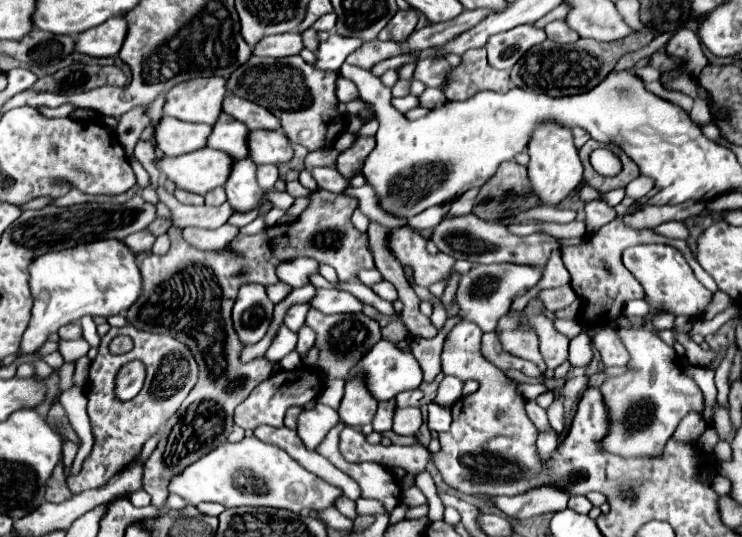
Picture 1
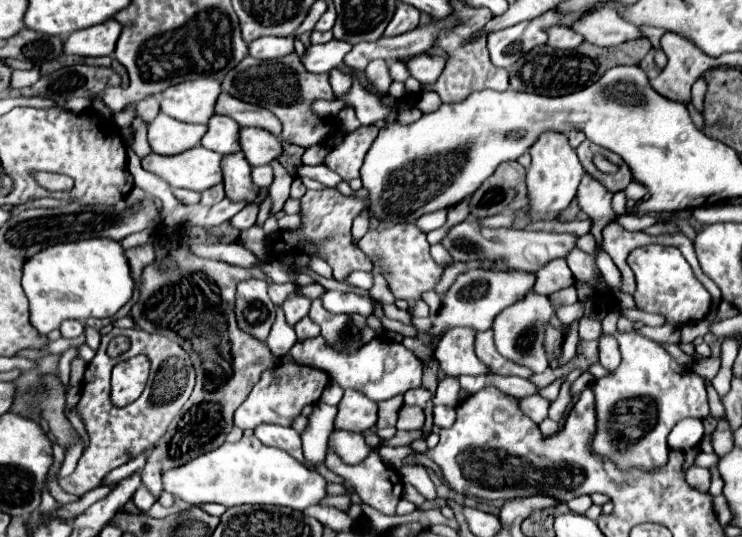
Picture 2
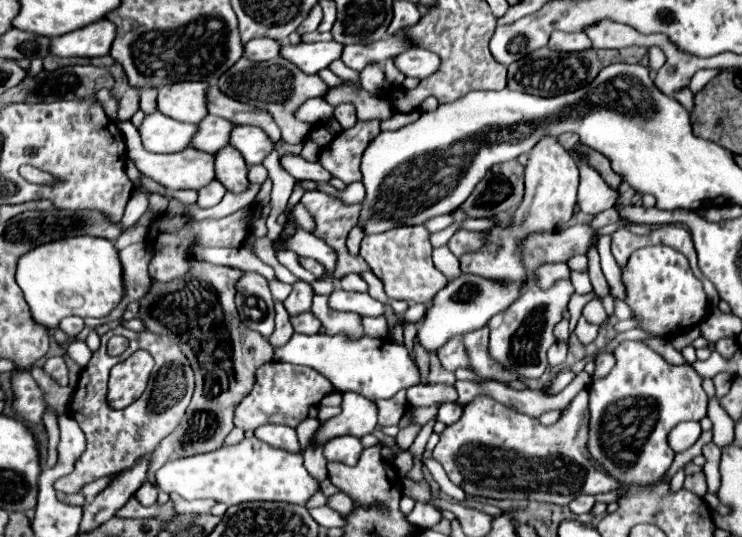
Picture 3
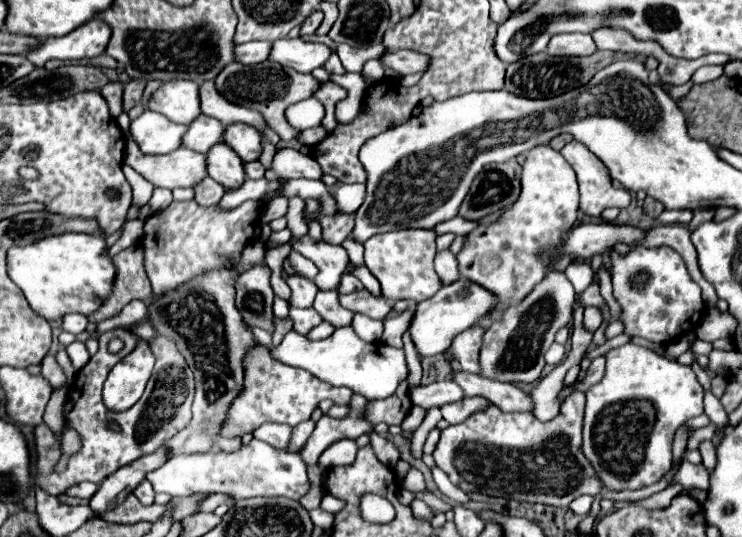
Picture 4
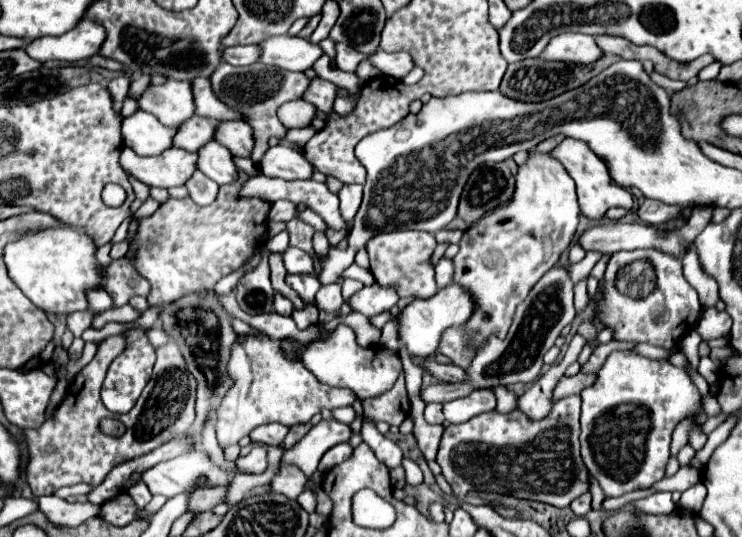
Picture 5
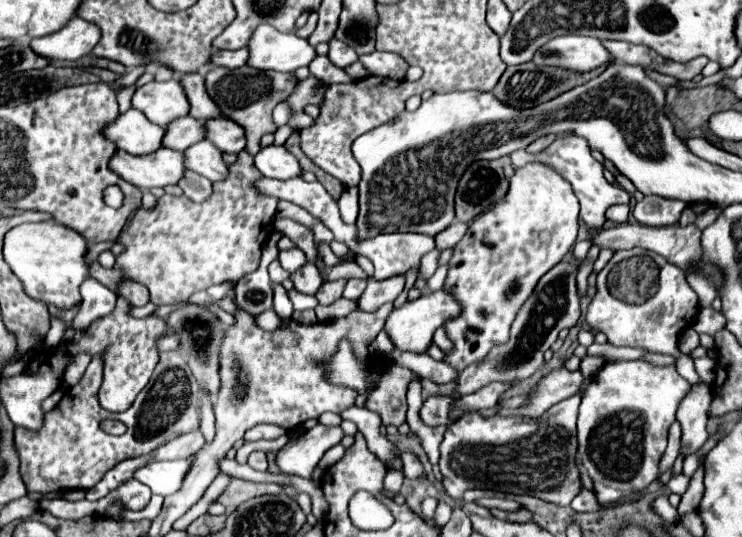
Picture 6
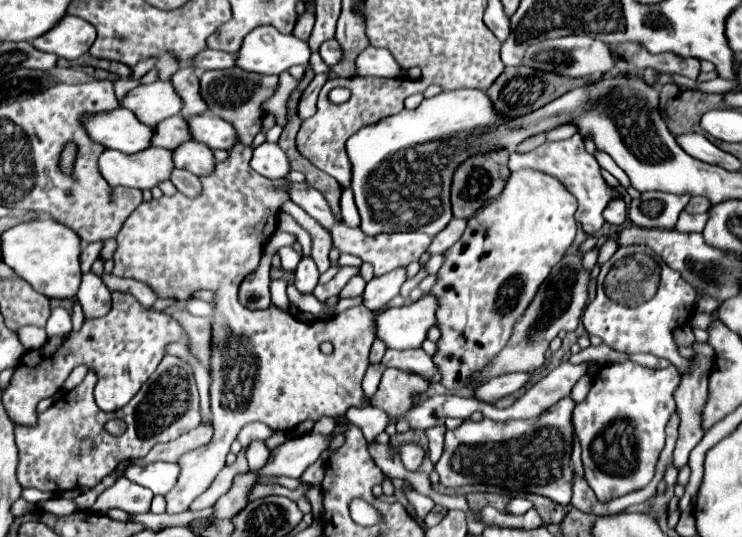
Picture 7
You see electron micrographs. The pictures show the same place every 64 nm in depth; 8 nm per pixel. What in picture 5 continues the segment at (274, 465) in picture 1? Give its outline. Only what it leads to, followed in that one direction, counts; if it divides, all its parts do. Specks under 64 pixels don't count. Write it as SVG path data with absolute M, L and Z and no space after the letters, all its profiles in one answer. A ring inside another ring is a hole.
M254 448L246 458L236 460L240 472L262 474L266 470L266 448ZM188 452L188 456L178 456L166 462L160 462L142 472L140 480L150 488L152 494L162 496L176 496L188 490L198 476L208 478L208 486L224 486L230 484L234 474L224 474L218 466L214 466L204 452ZM290 466L290 474L288 468L280 468L280 474L274 476L270 482L272 492L280 492L288 498L298 498L298 494L304 490L304 484L306 476L296 466Z

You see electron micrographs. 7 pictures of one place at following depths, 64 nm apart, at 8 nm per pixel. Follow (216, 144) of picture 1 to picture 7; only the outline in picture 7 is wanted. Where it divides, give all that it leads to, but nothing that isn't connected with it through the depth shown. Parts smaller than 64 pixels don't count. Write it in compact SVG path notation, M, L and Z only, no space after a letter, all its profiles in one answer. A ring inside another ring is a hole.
M170 116L170 118L166 118L154 126L154 134L152 134L150 144L172 150L186 140L190 140L190 132L188 132L184 118L182 116Z

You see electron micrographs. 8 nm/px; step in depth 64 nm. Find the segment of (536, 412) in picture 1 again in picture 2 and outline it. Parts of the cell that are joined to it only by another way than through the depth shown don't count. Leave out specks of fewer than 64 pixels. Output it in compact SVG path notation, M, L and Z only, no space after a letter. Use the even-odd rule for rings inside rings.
M538 392L532 394L532 396L524 396L524 398L518 398L518 404L520 404L520 410L532 418L534 422L542 422L546 416L548 416L548 410L552 406L552 400L546 400L542 398Z

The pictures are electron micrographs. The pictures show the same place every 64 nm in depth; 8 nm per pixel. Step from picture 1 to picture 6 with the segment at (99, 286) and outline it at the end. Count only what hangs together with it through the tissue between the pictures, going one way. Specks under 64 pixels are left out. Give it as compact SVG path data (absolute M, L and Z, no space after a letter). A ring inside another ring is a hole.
M52 220L20 224L4 236L4 260L22 280L28 296L58 308L72 308L80 302L78 288L88 278L88 264L84 262L86 250L88 244L78 232Z

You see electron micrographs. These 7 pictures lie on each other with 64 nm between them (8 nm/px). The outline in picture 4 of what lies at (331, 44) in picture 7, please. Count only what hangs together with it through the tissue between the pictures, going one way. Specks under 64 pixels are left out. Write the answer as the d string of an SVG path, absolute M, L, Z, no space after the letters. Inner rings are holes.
M348 44L338 46L338 56L340 56L340 62L342 62L346 72L360 72L360 68L364 66L366 60L380 58L384 52L386 50L382 44L376 44L370 48L352 48Z

